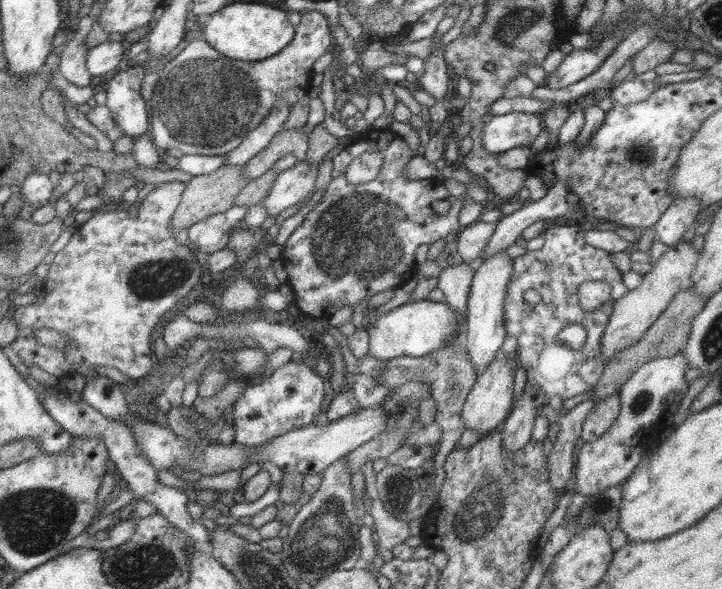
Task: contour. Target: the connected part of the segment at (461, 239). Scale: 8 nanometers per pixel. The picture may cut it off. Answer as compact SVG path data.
M477 220L457 233L454 243L463 262L470 264L470 262L479 260L488 239L493 235L495 226L496 223Z

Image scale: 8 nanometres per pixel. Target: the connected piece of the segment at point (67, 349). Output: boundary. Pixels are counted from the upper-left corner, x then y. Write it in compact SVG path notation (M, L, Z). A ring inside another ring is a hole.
M167 182L156 184L140 202L137 216L129 218L127 209L115 210L103 206L95 210L75 234L71 235L67 245L55 253L46 274L45 297L26 306L15 306L12 313L17 324L17 337L7 346L1 346L3 354L11 366L23 379L30 376L29 367L39 366L50 377L59 380L76 372L77 366L109 366L117 368L129 377L129 382L147 375L155 366L149 360L149 334L159 322L159 316L167 308L175 305L199 282L201 267L195 258L195 252L189 245L180 246L175 235L170 232L173 213L179 204L185 183ZM39 328L57 330L67 336L65 347L39 345L33 332Z

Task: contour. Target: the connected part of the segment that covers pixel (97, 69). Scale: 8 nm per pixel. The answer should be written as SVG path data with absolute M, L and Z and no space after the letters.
M103 41L87 49L85 66L92 76L103 76L111 70L116 70L117 64L123 58L121 41Z

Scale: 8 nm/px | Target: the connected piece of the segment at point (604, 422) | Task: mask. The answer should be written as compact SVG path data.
M617 394L599 401L587 413L582 424L580 438L584 443L591 442L601 436L613 424L620 411L619 397Z

